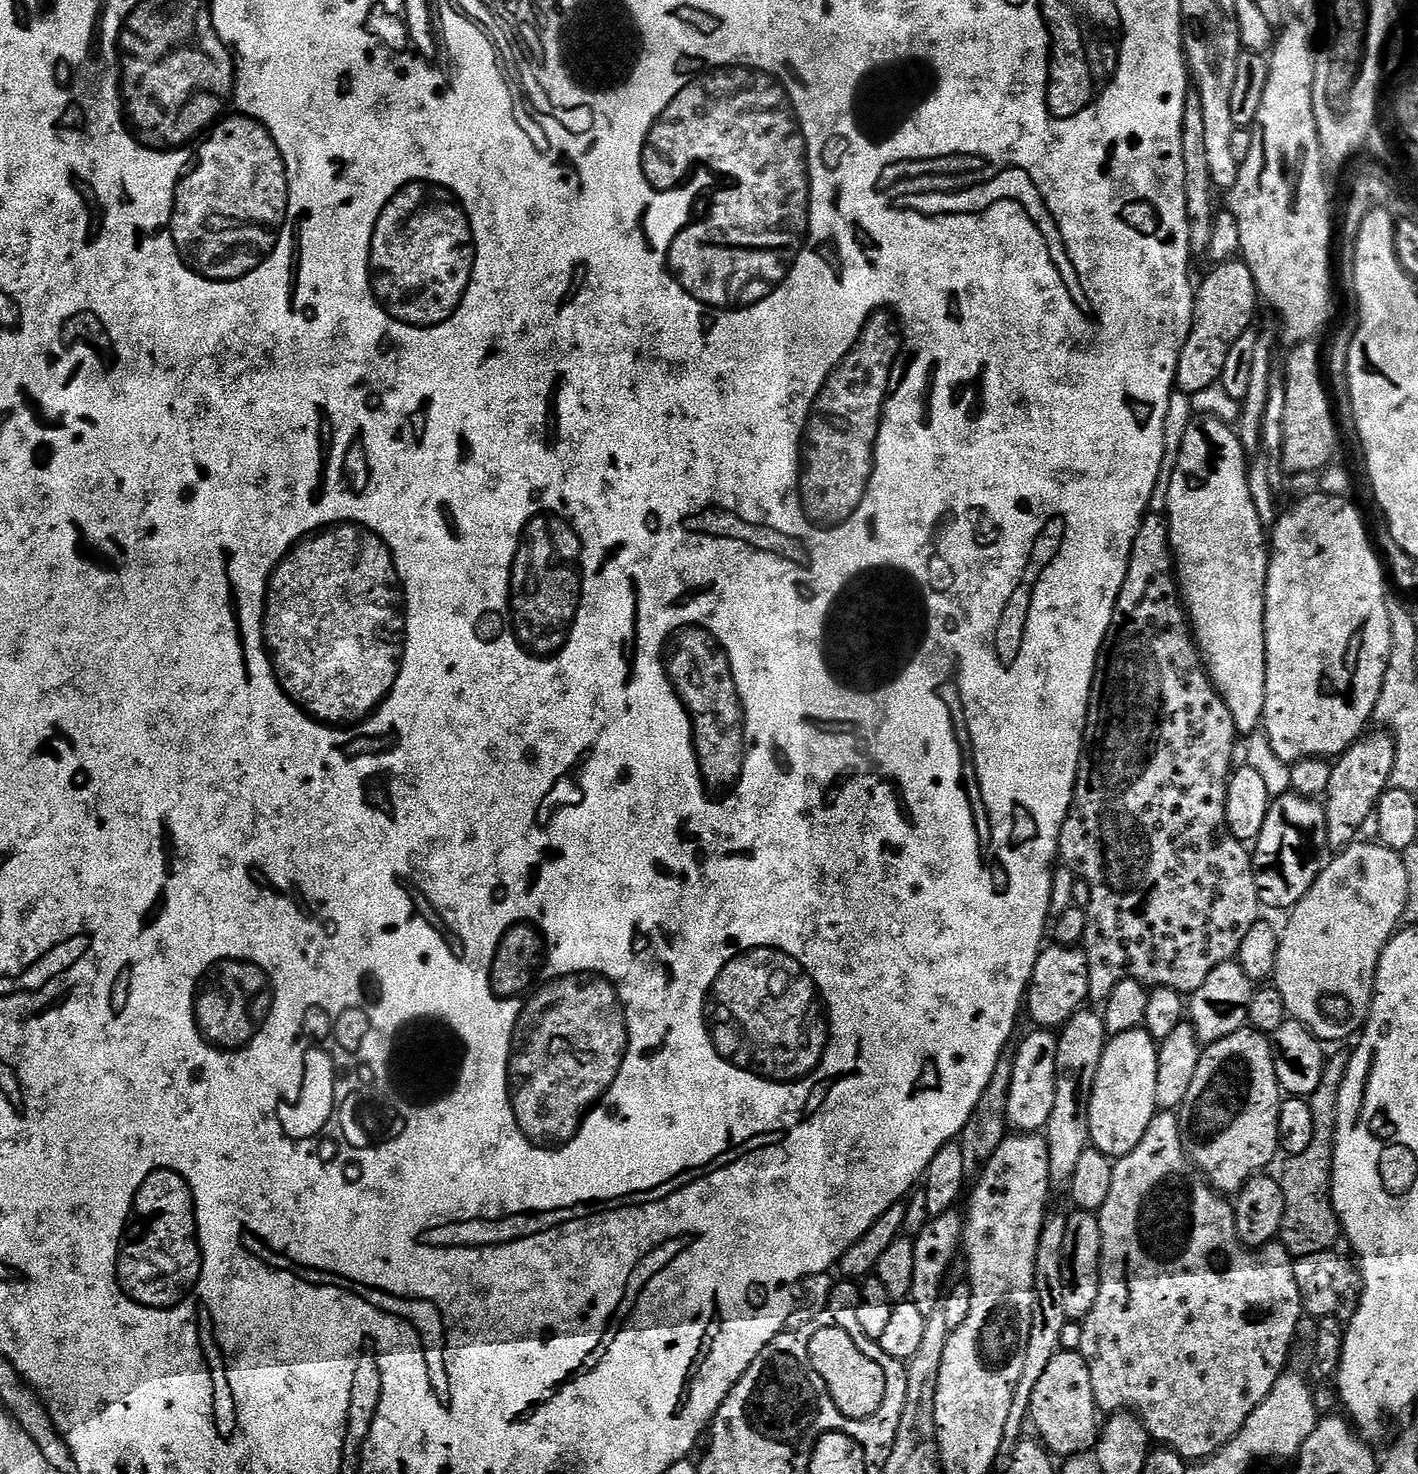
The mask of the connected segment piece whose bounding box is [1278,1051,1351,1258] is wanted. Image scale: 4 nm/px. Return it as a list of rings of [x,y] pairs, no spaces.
[[[1336,1052],[1327,1057],[1318,1089],[1308,1098],[1314,1119],[1314,1136],[1301,1155],[1289,1155],[1279,1181],[1283,1188],[1284,1218],[1279,1241],[1294,1258],[1331,1251],[1342,1229],[1331,1202],[1333,1146],[1336,1141],[1338,1095],[1349,1068],[1351,1053]]]

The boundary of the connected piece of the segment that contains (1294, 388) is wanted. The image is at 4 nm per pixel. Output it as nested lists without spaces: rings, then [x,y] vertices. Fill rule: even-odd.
[[[1317,339],[1295,345],[1284,367],[1286,410],[1283,420],[1281,467],[1287,475],[1318,472],[1335,459],[1338,430],[1332,416],[1330,400],[1320,372],[1320,348]]]

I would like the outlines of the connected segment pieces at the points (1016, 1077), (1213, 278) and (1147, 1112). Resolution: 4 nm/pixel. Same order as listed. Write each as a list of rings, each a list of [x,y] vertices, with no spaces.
[[[1032,1030],[1032,1033],[1016,1048],[1016,1056],[1011,1057],[1012,1081],[1008,1099],[1008,1122],[1017,1133],[1036,1134],[1047,1129],[1048,1119],[1054,1111],[1056,1093],[1056,1063],[1058,1062],[1058,1036],[1052,1030]]]
[[[1243,259],[1224,260],[1211,270],[1213,272],[1201,284],[1199,281],[1195,289],[1196,309],[1192,329],[1178,358],[1176,388],[1189,394],[1205,390],[1206,387],[1220,382],[1220,375],[1231,346],[1248,328],[1253,327],[1256,303],[1261,303],[1262,300],[1256,290],[1254,274]]]
[[[1143,1027],[1126,1030],[1126,1034],[1111,1037],[1104,1048],[1094,1090],[1090,1098],[1091,1147],[1109,1158],[1125,1156],[1138,1142],[1156,1117],[1156,1083],[1158,1082],[1158,1044]]]

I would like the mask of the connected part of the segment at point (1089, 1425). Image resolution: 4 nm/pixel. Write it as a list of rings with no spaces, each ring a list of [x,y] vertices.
[[[1076,1350],[1056,1351],[1038,1386],[1034,1388],[1030,1420],[1036,1423],[1039,1439],[1049,1452],[1060,1458],[1071,1458],[1095,1449],[1102,1431],[1094,1398],[1094,1382],[1090,1378],[1090,1366]]]

